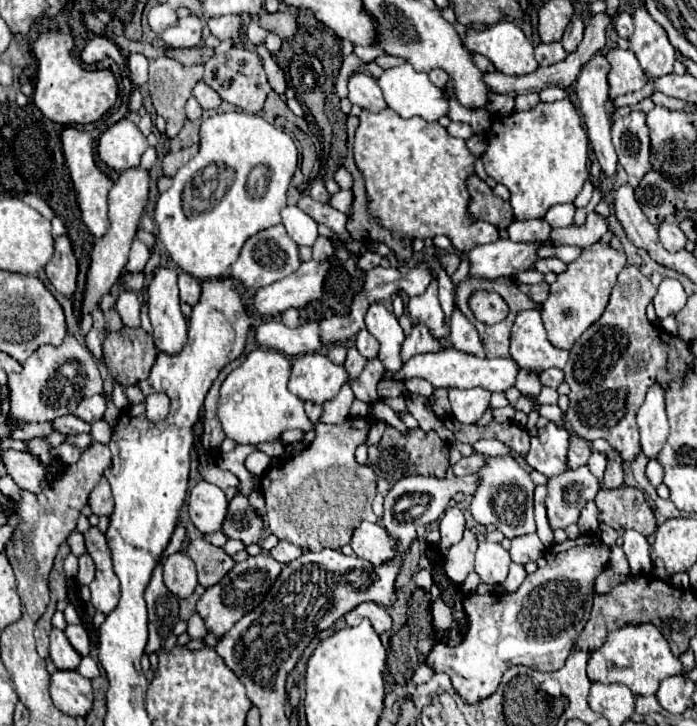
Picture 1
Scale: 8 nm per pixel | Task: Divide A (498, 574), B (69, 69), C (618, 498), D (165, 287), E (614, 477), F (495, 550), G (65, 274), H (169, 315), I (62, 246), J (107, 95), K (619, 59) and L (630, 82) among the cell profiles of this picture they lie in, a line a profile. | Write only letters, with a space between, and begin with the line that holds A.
A F
B J
C
D H
E
G I
K L

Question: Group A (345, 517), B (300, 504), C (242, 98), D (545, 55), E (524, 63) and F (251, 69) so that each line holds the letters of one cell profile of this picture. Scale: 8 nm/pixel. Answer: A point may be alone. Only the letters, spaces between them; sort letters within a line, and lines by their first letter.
A B
C F
D
E

